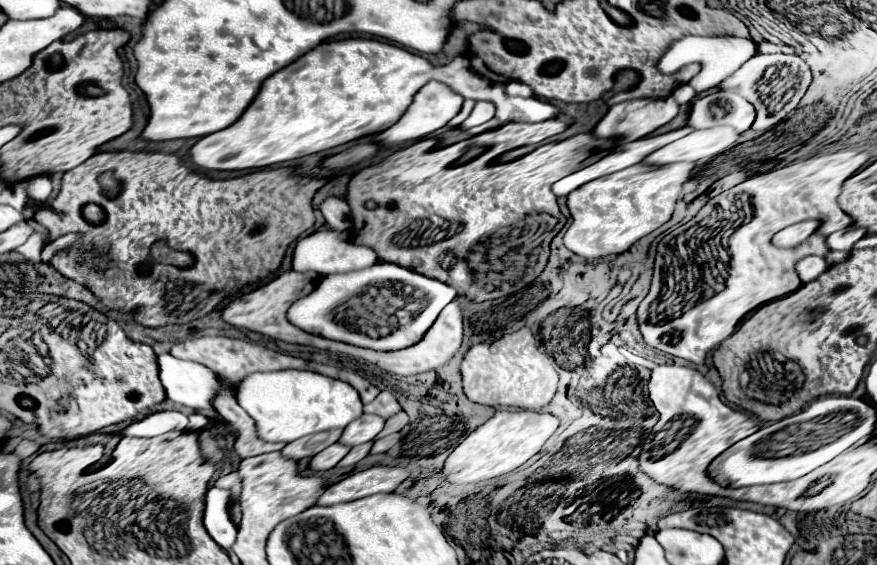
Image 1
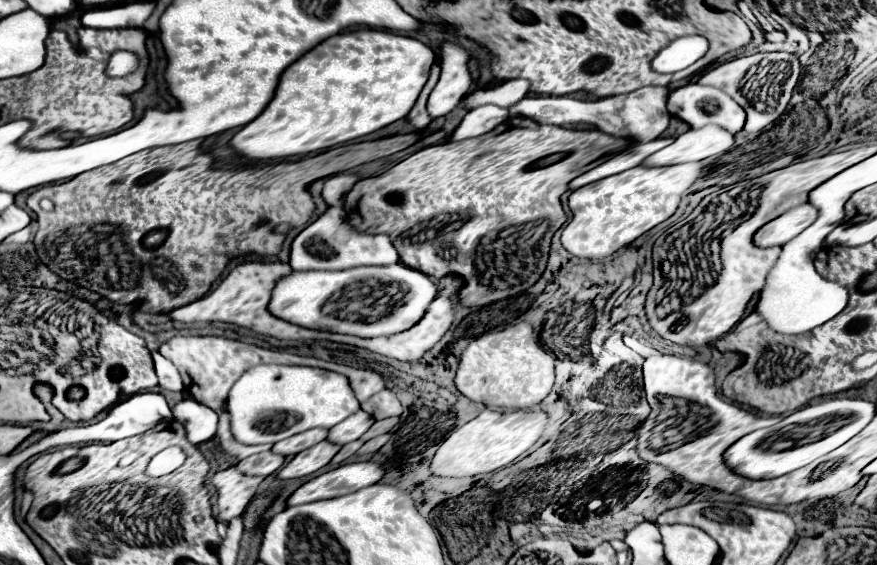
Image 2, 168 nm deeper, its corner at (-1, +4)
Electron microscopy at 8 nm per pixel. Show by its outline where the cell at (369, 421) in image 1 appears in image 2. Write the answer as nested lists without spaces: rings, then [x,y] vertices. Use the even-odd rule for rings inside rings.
[[[360,409],[360,411],[356,411],[354,415],[350,415],[348,419],[344,419],[342,423],[334,425],[334,427],[330,429],[328,441],[338,443],[338,445],[346,445],[346,443],[350,443],[350,441],[356,441],[356,439],[360,439],[360,437],[372,427],[374,421],[376,421],[376,419],[374,419],[370,413],[366,413],[366,411]]]

